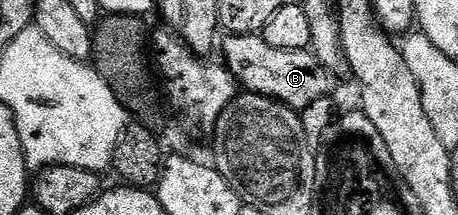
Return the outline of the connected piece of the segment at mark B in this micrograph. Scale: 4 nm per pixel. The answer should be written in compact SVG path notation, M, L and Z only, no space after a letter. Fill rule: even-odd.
M260 34L229 35L226 40L224 66L229 68L246 92L277 99L298 113L305 111L307 105L328 99L334 94L334 72L323 66L312 50L275 49L272 45L267 45Z

